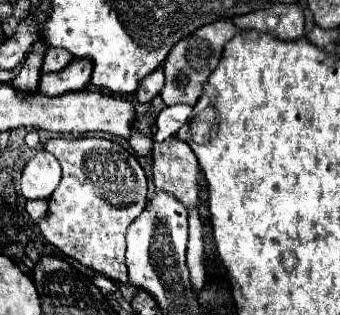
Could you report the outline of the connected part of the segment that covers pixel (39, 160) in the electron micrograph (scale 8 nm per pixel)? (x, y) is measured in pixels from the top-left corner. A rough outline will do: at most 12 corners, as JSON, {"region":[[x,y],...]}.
{"region":[[37,131],[25,137],[37,149],[21,175],[25,199],[47,199],[59,185],[59,161],[47,153]]}

